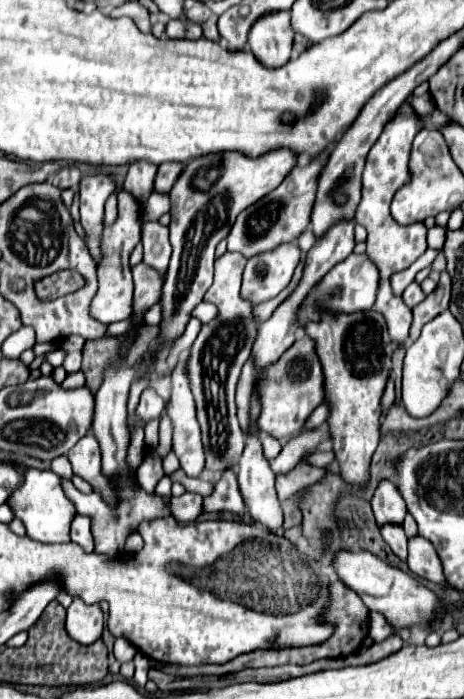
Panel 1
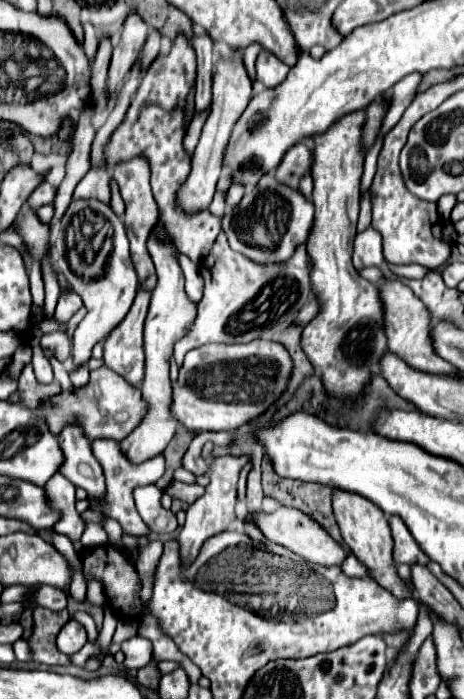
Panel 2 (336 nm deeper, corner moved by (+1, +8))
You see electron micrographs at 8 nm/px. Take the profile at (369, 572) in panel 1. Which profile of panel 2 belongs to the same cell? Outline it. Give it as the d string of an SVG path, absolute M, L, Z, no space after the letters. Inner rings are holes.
M279 506L271 514L267 514L267 512L255 512L255 514L249 514L245 520L253 522L255 526L259 526L259 530L263 532L263 536L269 542L281 544L281 546L289 548L291 552L303 556L309 562L315 562L315 564L321 564L321 566L339 566L345 560L345 556L347 556L347 552L343 550L343 546L339 542L335 542L311 516L307 516L305 512L299 512L295 508Z

